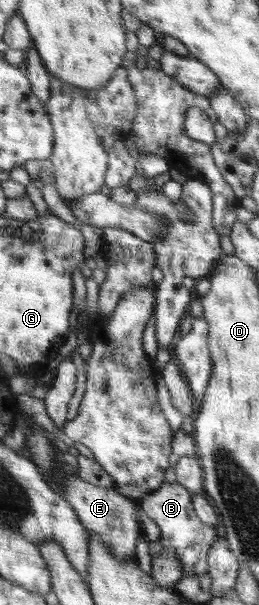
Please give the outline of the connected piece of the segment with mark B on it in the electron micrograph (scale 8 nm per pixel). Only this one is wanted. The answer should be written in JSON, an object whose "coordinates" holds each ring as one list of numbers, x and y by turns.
{"coordinates":[[164,481,162,487,155,492,144,496,139,501,141,507,150,519,160,528,158,540,162,549,170,549,176,552,184,566,183,577,201,578,207,572,208,550,212,542,218,538,218,533,213,526,209,526,196,515,192,503,192,493,178,482]]}

